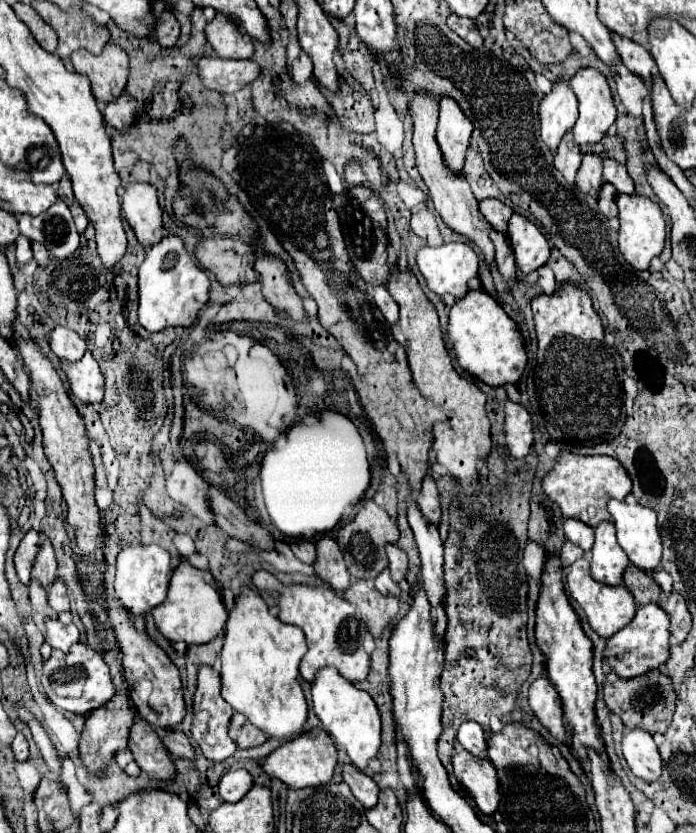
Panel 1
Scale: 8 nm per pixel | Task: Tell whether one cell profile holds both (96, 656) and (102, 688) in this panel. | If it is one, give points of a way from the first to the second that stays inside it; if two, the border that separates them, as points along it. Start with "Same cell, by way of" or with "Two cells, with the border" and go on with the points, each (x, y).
Same cell, by way of (91, 665), (96, 674)

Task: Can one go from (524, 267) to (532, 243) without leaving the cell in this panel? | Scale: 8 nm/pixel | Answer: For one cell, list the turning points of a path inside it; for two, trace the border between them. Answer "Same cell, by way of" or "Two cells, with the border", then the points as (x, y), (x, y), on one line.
Same cell, by way of (532, 253)

